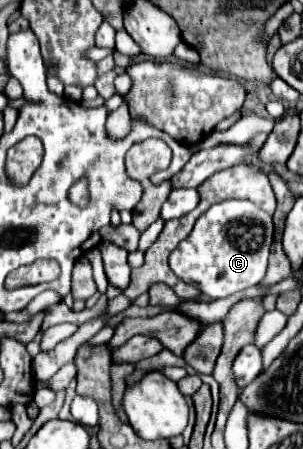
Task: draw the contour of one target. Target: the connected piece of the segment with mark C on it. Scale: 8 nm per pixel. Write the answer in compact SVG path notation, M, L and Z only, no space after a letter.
M224 200L204 212L194 230L170 254L172 272L210 300L226 298L262 282L274 238L272 216L248 200Z

